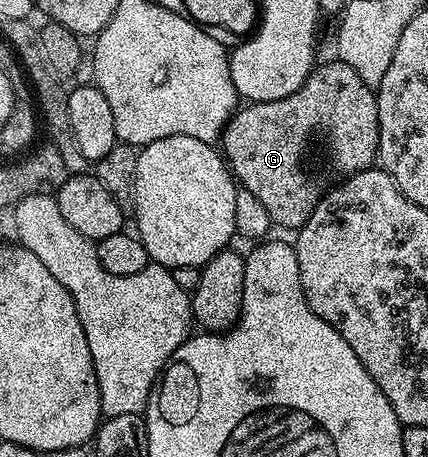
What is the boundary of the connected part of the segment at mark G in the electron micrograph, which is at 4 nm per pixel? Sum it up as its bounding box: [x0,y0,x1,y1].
[222,60,380,230]

